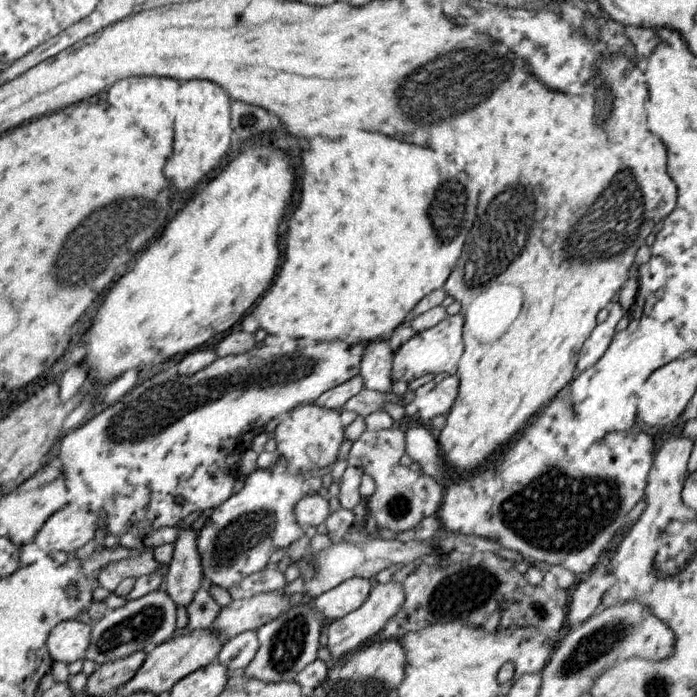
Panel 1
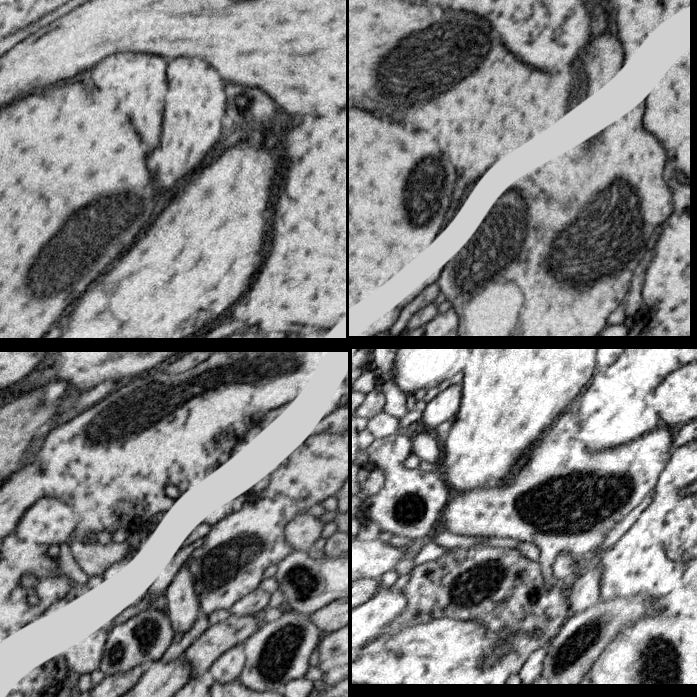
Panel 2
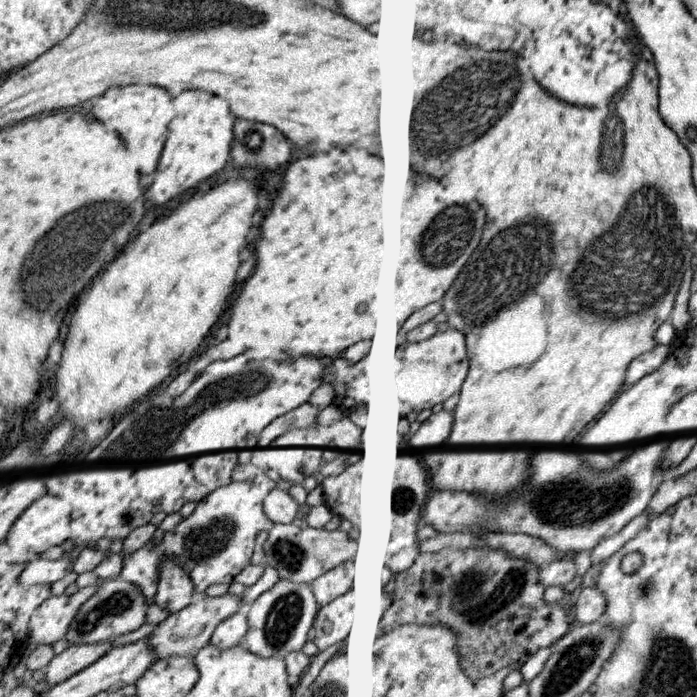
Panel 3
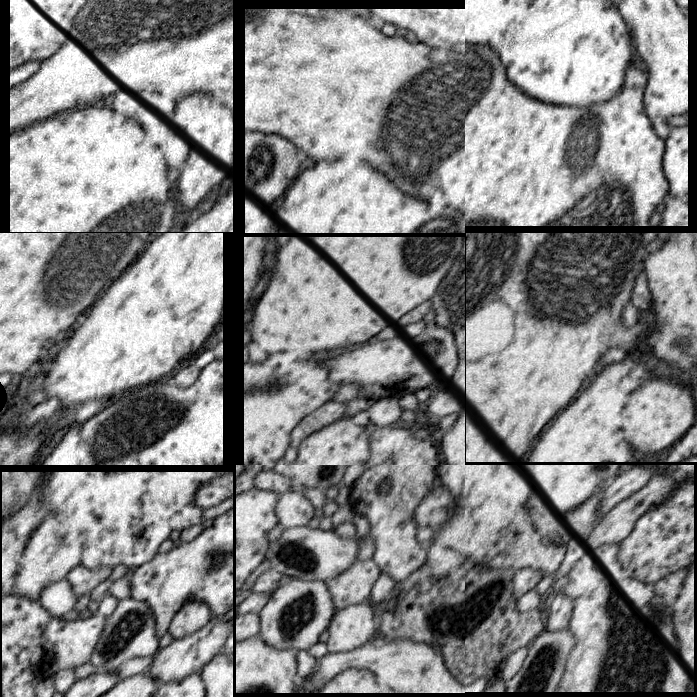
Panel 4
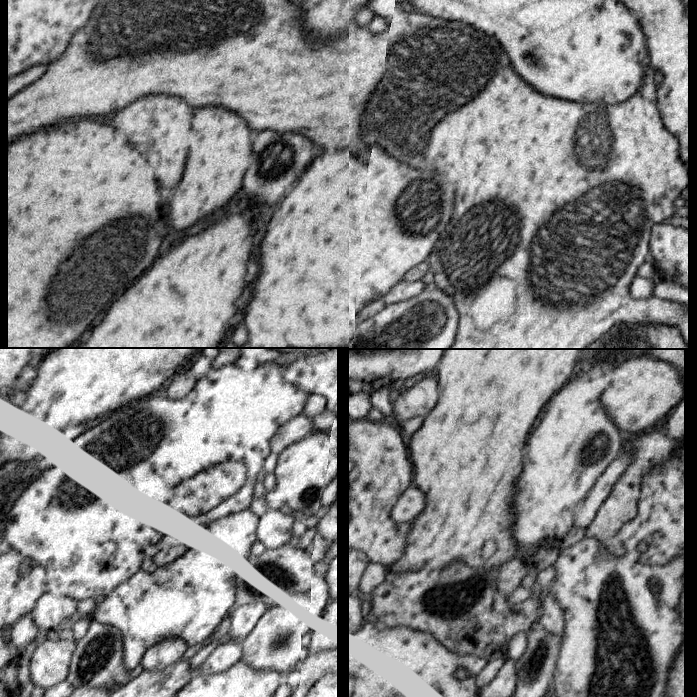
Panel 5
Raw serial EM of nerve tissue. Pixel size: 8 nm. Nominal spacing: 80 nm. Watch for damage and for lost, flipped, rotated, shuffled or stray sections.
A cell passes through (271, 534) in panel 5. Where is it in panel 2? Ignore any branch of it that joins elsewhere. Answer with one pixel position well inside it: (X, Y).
(302, 532)

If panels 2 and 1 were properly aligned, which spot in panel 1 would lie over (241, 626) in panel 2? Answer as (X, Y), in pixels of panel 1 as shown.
(252, 609)

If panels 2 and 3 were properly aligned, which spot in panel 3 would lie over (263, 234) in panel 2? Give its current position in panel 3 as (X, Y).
(252, 253)

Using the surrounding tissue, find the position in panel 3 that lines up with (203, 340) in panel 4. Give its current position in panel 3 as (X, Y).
(194, 346)

